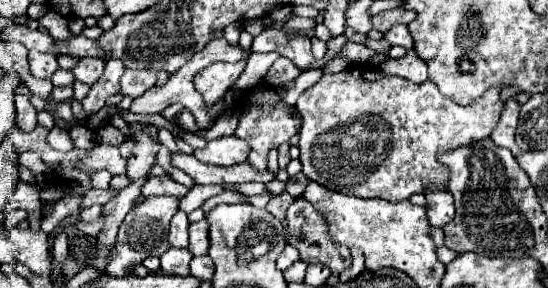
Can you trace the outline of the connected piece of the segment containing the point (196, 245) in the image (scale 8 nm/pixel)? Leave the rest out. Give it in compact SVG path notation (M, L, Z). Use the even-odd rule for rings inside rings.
M205 219L189 227L189 247L193 255L207 255L209 251L209 223Z

